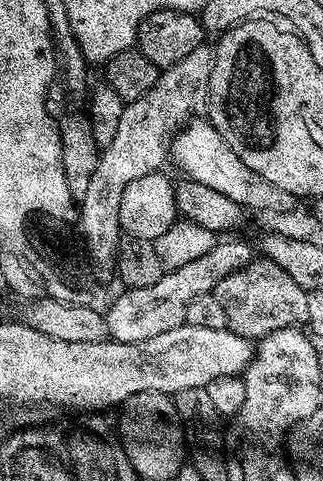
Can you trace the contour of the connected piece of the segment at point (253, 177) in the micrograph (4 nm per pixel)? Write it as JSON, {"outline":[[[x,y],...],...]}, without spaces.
{"outline":[[[195,117],[174,137],[172,144],[172,159],[178,162],[178,167],[185,178],[200,181],[200,185],[208,185],[224,193],[224,197],[232,197],[247,212],[250,211],[294,211],[300,203],[299,196],[284,193],[276,189],[260,173],[254,173],[232,153],[228,141],[220,137],[220,133],[206,117]]]}

